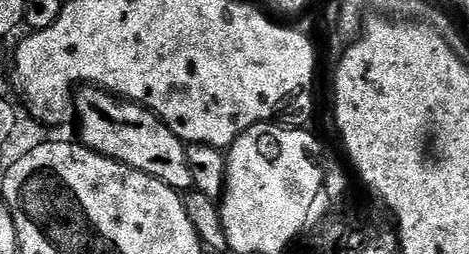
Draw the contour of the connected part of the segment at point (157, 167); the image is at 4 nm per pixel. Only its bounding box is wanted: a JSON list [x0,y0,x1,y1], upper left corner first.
[74,85,193,192]

